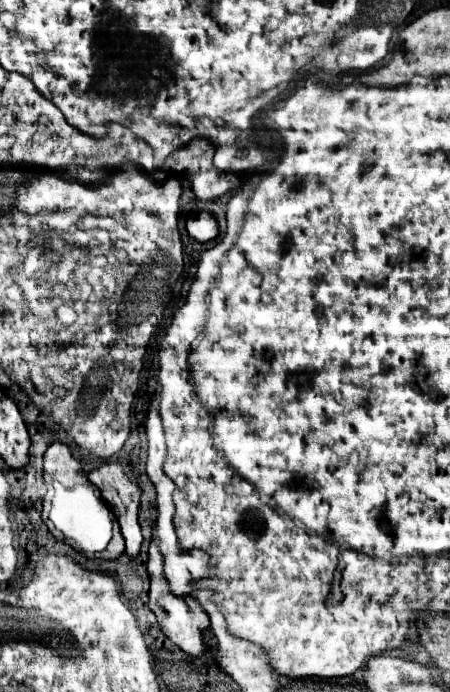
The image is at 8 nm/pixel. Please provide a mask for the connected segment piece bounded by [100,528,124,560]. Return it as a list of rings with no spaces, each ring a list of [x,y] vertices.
[[[118,528],[118,538],[112,536],[108,548],[106,548],[104,552],[100,552],[100,558],[114,560],[114,558],[118,558],[122,552],[124,552],[124,538],[122,538],[122,532],[120,532],[120,528]]]

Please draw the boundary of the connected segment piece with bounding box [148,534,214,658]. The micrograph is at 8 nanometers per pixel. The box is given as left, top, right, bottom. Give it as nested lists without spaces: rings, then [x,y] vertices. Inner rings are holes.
[[[154,534],[154,540],[150,544],[148,550],[148,574],[150,574],[150,592],[148,592],[148,606],[150,610],[156,614],[158,624],[164,632],[164,636],[182,652],[198,658],[202,654],[206,654],[208,650],[214,648],[214,642],[210,642],[210,646],[204,644],[204,630],[208,626],[208,614],[202,610],[202,606],[198,604],[198,600],[194,598],[184,598],[184,596],[176,596],[170,592],[168,582],[164,578],[164,570],[162,570],[162,554],[158,550],[158,538]]]

